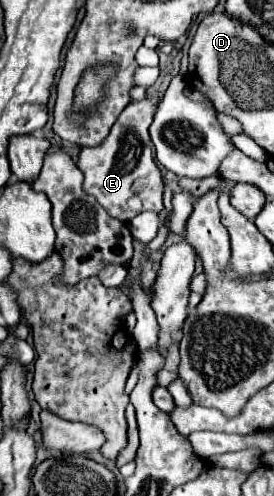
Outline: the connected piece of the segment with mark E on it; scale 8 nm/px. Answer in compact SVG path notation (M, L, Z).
M162 92L146 96L144 100L130 102L124 112L120 112L116 124L110 128L110 134L102 144L94 148L82 148L78 168L84 172L84 190L92 194L110 216L128 224L134 216L144 210L160 212L164 208L164 180L152 158L152 142L148 136L148 126L154 118L154 112L162 100Z

